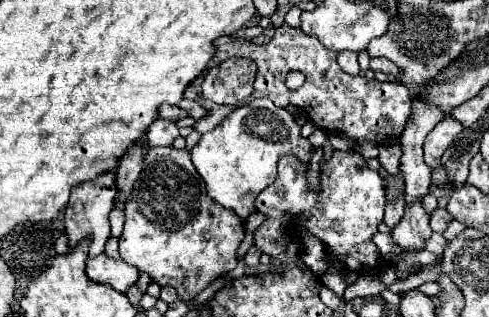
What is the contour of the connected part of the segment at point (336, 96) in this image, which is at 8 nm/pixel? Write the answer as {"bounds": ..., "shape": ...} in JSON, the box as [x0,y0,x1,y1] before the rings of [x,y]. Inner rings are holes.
{"bounds":[217,27,411,145],"shape":[[[277,27],[267,45],[219,37],[217,53],[227,53],[227,57],[249,57],[257,63],[253,99],[267,97],[277,107],[299,107],[319,129],[329,133],[345,133],[345,137],[353,141],[373,141],[383,145],[389,139],[397,139],[411,113],[411,97],[405,85],[391,81],[379,83],[377,79],[367,79],[365,75],[345,73],[337,63],[337,53],[325,49],[313,35],[307,35],[297,27]],[[289,71],[299,71],[305,75],[305,83],[295,91],[285,85]]]}

